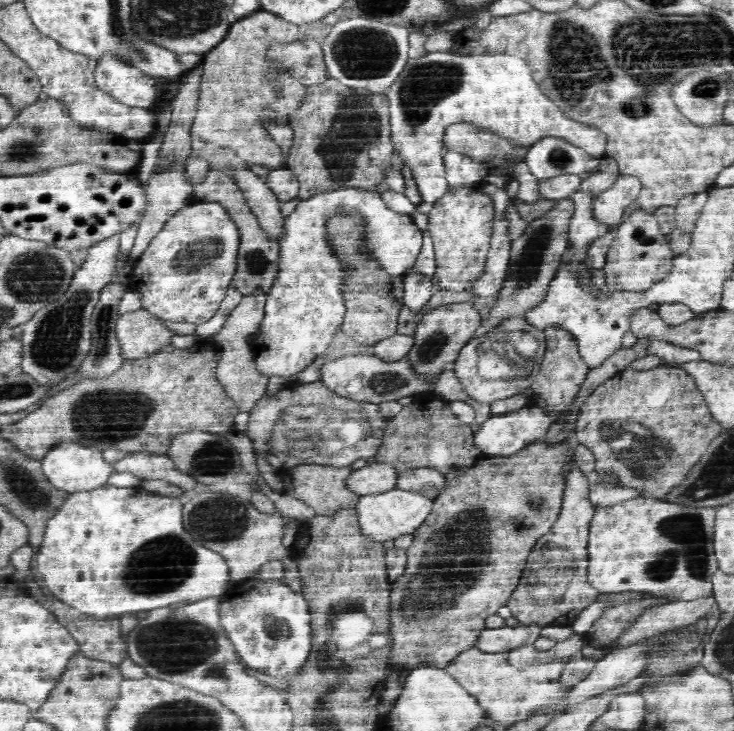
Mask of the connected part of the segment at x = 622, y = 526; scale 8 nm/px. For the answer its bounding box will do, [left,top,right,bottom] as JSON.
[587,496,718,601]

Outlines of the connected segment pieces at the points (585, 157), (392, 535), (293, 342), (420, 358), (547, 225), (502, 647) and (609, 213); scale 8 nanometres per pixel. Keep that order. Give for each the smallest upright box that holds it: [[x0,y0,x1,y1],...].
[[525,136,600,180],[355,486,434,544],[252,188,423,378],[407,301,480,382],[489,198,575,326],[474,624,542,653],[594,175,642,231]]

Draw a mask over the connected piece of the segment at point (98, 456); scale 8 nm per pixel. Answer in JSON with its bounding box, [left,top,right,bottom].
[41,442,115,493]

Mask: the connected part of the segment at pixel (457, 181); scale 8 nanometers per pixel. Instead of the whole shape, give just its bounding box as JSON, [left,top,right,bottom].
[443,150,486,190]

